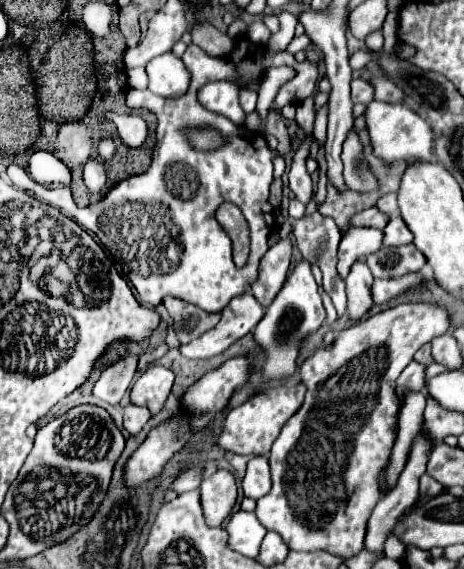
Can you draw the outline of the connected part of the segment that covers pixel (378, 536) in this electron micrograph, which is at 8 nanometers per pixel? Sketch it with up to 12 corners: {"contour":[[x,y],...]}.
{"contour":[[417,434],[409,462],[375,506],[365,546],[383,552],[397,516],[419,500],[431,444]]}

